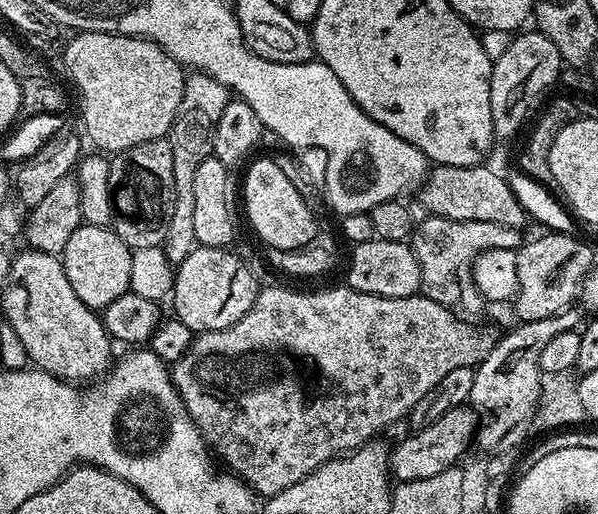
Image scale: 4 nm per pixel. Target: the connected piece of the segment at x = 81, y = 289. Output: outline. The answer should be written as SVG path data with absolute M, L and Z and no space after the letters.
M81 223L74 234L70 234L70 242L66 242L62 253L66 278L70 278L70 286L74 286L74 294L86 302L93 310L102 310L114 302L123 292L130 289L130 258L132 249L111 227L103 228L93 224Z

